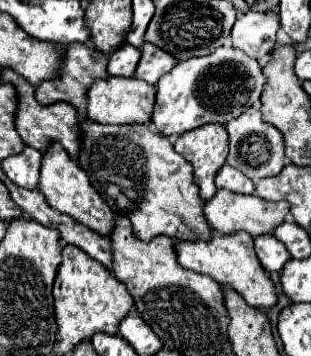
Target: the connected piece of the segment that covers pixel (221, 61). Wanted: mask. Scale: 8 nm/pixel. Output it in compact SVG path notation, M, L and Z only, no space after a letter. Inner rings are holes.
M223 46L205 58L183 60L171 72L161 76L161 80L157 84L157 108L153 112L151 122L165 136L179 136L179 134L195 130L203 124L227 124L229 120L237 118L241 112L251 108L261 98L263 86L265 86L265 74L261 72L261 64L257 60L253 60L251 56L245 56L245 52L241 52L237 48Z

